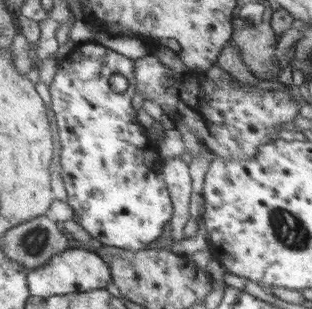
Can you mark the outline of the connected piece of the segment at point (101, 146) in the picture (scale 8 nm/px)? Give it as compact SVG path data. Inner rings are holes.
M88 41L78 45L76 51L71 53L64 61L60 61L58 64L58 70L56 71L55 77L49 87L51 93L51 103L52 110L57 118L59 140L61 142L60 163L62 171L62 179L64 181L64 186L67 192L67 202L75 209L75 214L78 219L75 222L78 223L87 233L99 240L104 246L114 246L117 248L139 251L147 249L148 245L152 241L156 241L166 225L170 224L173 219L173 199L170 199L170 192L167 186L167 180L165 180L165 175L163 172L164 162L158 153L157 142L152 142L151 139L146 134L146 128L144 128L138 121L136 121L136 111L134 111L134 95L136 95L136 72L135 72L135 60L130 59L121 55L108 47L104 47L102 44L98 44L96 41ZM114 74L124 75L130 79L130 95L124 95L112 91L110 87L110 77Z

